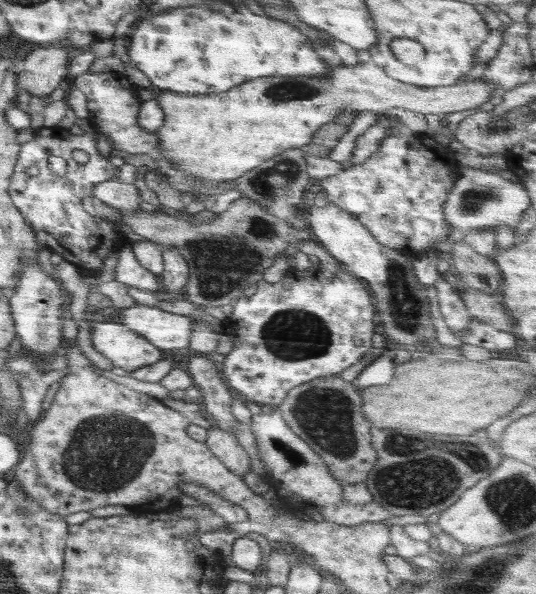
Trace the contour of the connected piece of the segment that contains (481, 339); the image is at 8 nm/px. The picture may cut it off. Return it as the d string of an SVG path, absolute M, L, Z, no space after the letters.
M478 319L472 321L468 335L462 337L461 340L464 344L475 345L492 353L498 351L498 353L502 353L502 357L510 357L514 347L516 347L514 335L504 333L504 331L496 331L494 327L484 325Z

